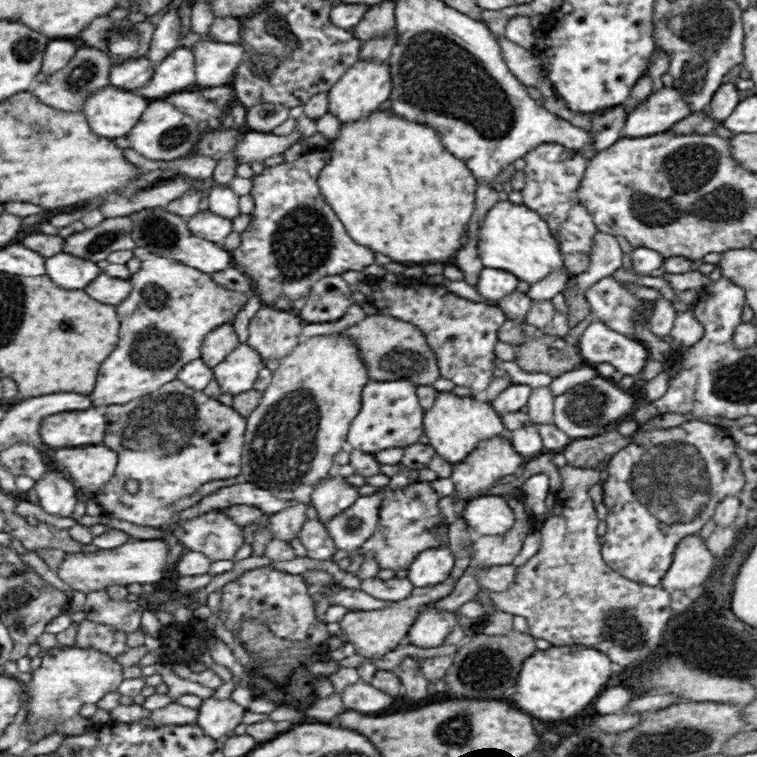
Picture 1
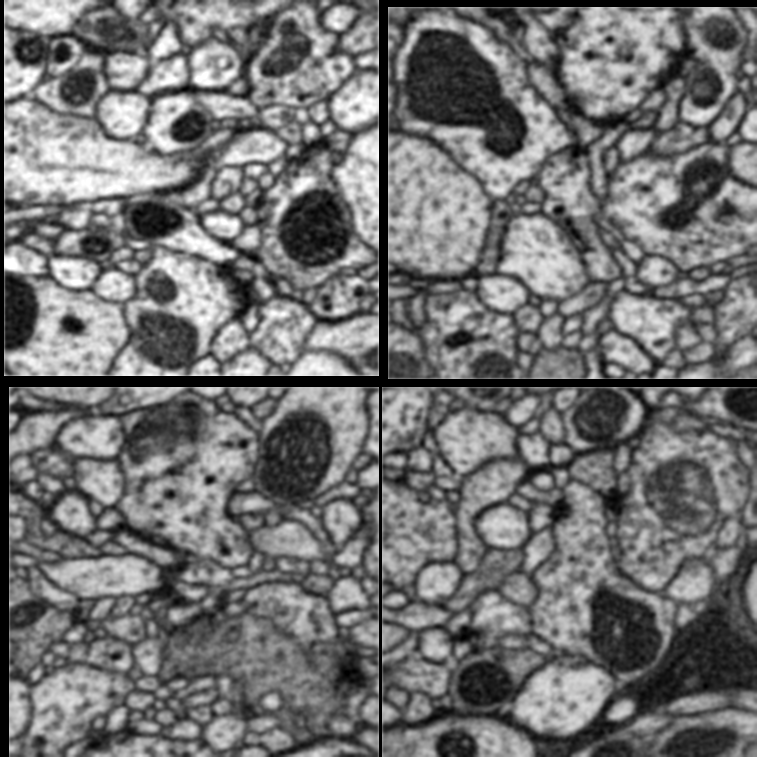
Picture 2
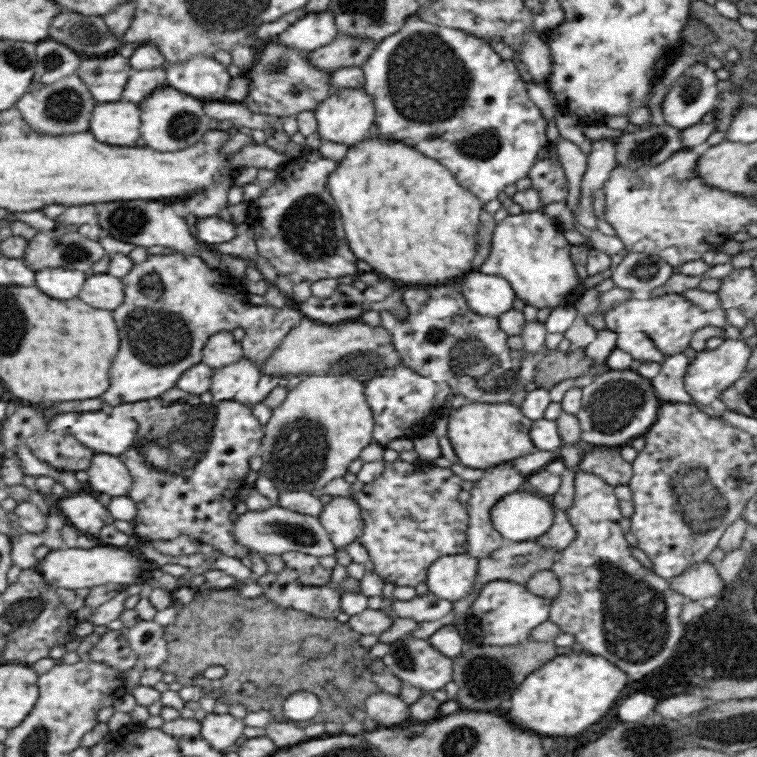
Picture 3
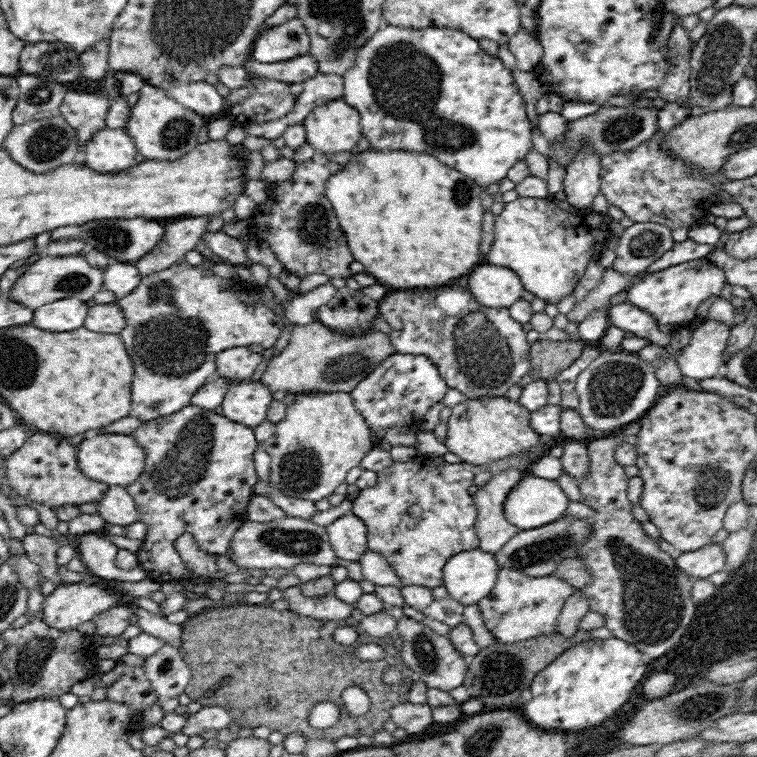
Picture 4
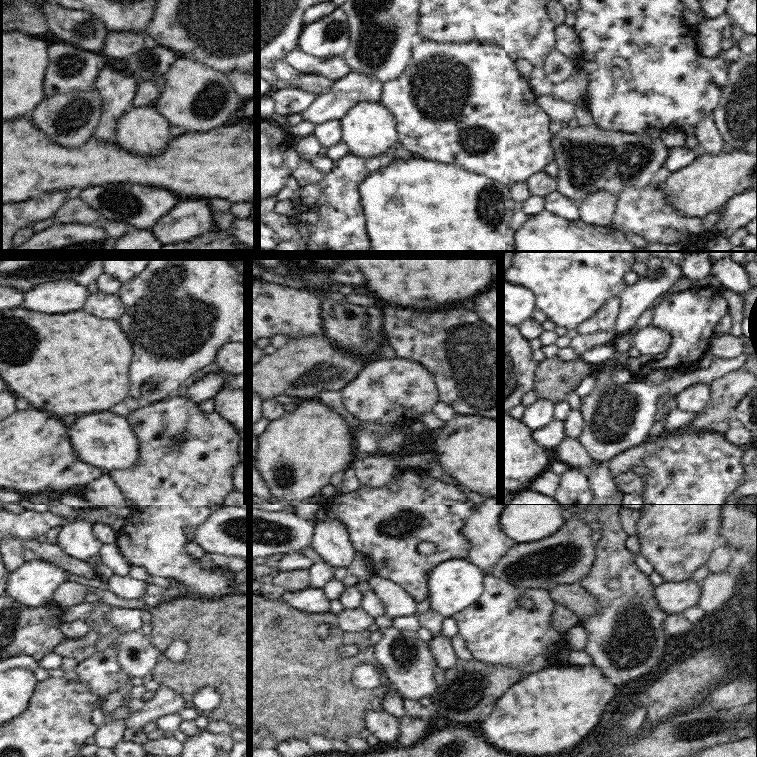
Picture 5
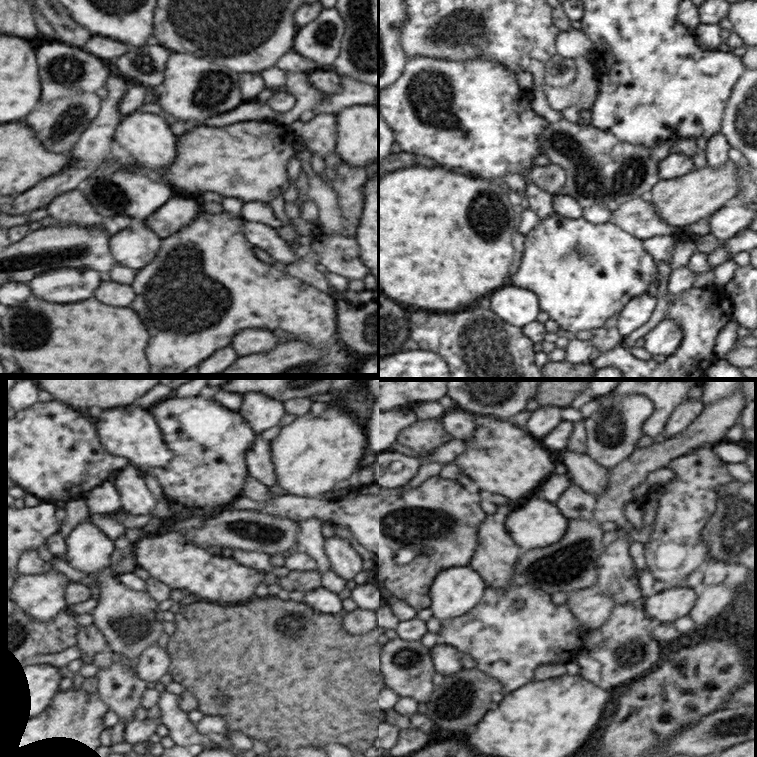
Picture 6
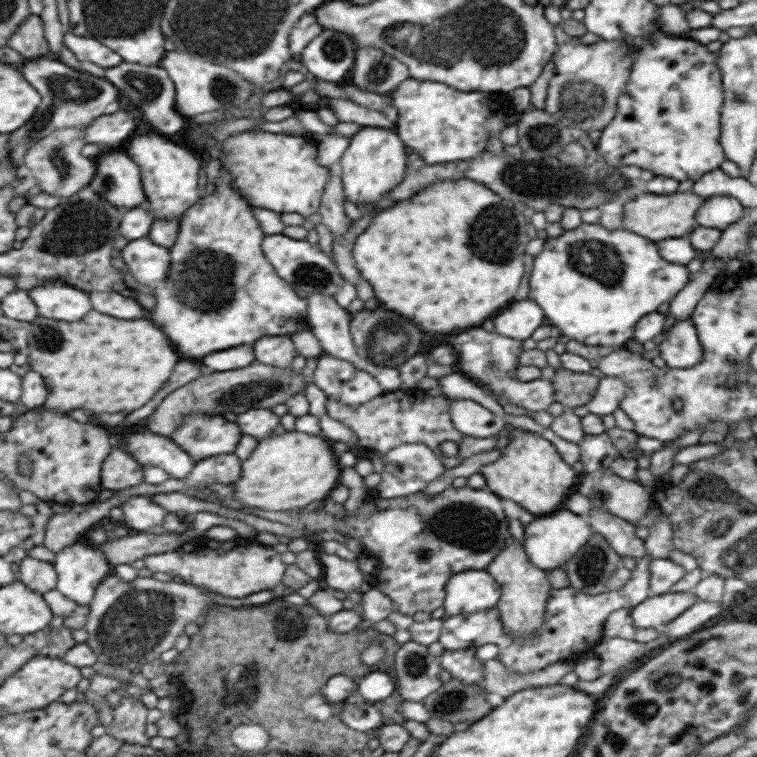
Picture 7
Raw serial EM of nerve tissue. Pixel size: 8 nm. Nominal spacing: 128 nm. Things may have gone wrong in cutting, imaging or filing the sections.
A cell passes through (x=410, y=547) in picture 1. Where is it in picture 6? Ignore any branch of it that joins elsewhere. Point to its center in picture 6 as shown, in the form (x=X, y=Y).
(x=440, y=515)

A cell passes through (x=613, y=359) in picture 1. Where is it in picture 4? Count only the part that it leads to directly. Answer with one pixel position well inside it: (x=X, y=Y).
(x=625, y=317)

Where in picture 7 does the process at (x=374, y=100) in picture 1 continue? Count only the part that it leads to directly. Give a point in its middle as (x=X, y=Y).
(x=374, y=161)

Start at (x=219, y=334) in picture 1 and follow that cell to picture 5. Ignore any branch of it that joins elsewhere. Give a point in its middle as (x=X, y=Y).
(x=238, y=358)

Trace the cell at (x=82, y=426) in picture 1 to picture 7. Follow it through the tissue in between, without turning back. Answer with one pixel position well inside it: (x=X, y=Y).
(x=149, y=450)

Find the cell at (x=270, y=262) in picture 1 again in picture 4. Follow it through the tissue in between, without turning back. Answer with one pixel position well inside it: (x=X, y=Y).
(x=296, y=220)

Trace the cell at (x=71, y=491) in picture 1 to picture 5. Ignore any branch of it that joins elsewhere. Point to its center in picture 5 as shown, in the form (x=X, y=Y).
(x=78, y=539)

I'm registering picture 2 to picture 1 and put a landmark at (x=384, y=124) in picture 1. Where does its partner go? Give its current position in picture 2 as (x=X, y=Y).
(x=393, y=130)

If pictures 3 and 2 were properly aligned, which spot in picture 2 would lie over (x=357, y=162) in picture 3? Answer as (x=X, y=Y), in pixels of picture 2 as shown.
(x=371, y=157)

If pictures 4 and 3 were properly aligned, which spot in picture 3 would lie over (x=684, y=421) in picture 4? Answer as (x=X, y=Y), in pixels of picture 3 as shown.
(x=689, y=448)

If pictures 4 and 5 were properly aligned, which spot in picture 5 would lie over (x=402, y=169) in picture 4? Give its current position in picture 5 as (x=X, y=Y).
(x=430, y=169)

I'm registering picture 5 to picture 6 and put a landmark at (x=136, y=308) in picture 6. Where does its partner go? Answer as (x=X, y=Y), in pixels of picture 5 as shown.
(x=128, y=322)

